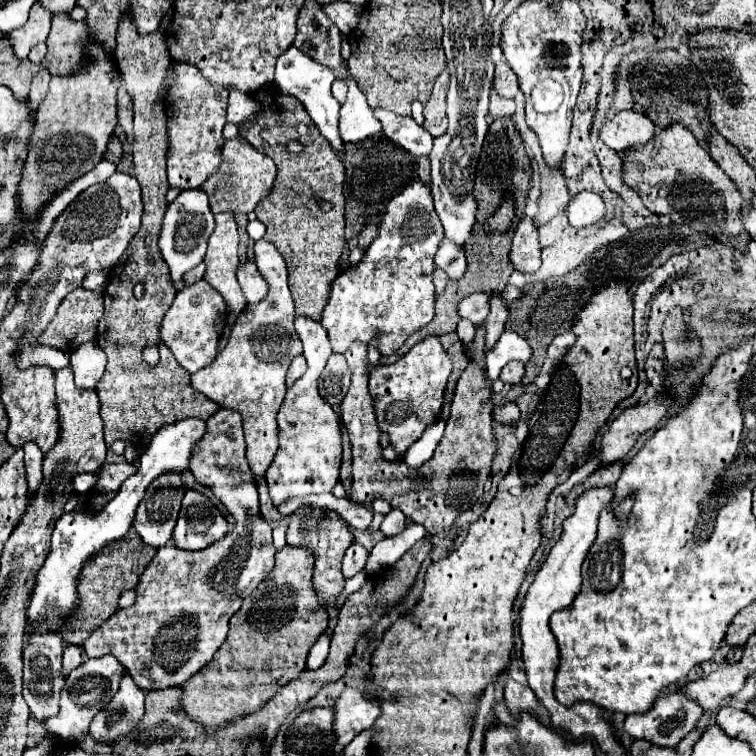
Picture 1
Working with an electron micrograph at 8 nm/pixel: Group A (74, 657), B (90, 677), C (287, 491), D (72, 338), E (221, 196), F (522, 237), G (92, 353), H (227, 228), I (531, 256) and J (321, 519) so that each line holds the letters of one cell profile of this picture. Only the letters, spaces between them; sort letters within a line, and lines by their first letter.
A
B
C
D
E
F I
G
H
J

